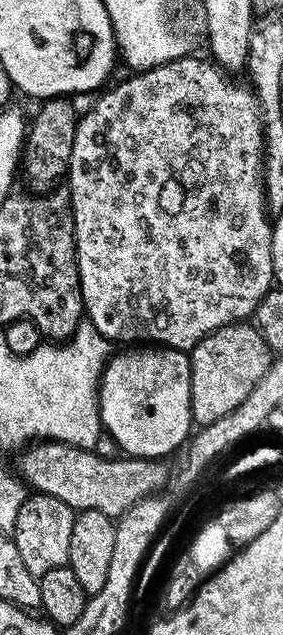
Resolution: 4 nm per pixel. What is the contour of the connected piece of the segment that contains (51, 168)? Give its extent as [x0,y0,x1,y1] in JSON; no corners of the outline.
[20,98,80,194]

